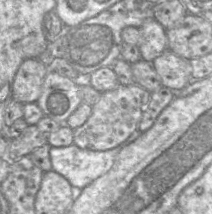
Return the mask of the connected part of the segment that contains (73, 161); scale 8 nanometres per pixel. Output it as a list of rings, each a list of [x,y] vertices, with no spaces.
[[[135,130],[124,142],[105,151],[83,149],[75,144],[50,147],[52,170],[65,177],[74,189],[83,189],[105,174],[120,151],[136,140],[142,132]]]

